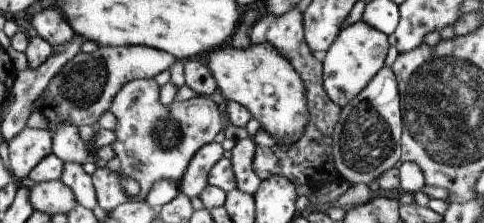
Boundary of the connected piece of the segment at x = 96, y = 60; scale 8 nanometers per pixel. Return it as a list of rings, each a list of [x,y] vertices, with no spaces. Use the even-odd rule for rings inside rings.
[[[141,45],[98,47],[90,53],[77,53],[61,67],[40,95],[44,100],[39,111],[47,119],[47,130],[52,132],[61,123],[96,127],[99,116],[108,110],[113,97],[126,82],[153,79],[155,74],[167,70],[175,59],[168,52]]]

